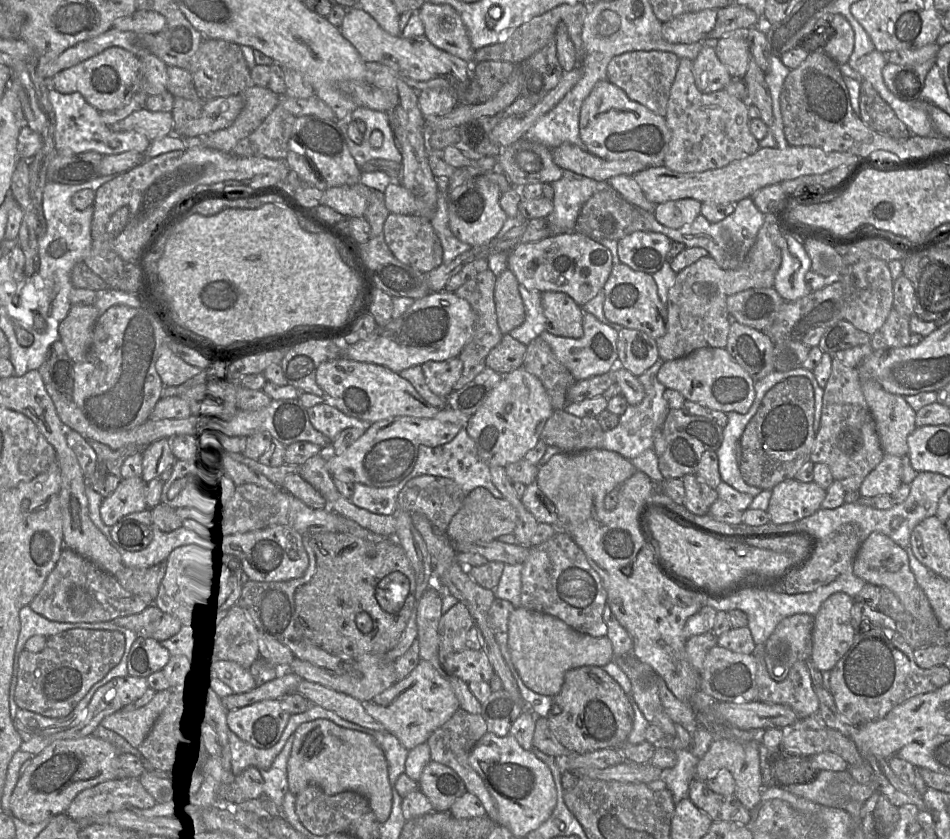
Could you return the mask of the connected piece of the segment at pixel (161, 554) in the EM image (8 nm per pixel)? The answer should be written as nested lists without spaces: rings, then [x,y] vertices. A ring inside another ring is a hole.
[[[154,524],[151,526],[153,540],[143,550],[137,552],[125,551],[118,545],[112,546],[121,556],[125,567],[148,568],[164,562],[170,553],[182,546],[198,547],[207,550],[216,549],[216,539],[202,539],[194,535],[184,526],[171,532],[164,532]]]

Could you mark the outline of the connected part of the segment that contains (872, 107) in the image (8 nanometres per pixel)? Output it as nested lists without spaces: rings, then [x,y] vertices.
[[[864,79],[861,80],[859,105],[860,119],[880,134],[894,139],[907,139],[911,136],[906,124],[897,117],[889,104]]]

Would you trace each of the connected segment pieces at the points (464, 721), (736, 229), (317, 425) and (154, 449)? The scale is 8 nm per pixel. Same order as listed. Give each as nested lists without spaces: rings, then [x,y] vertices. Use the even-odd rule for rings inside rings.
[[[462,708],[456,710],[452,717],[437,728],[428,738],[431,760],[453,769],[463,780],[468,792],[474,794],[482,802],[486,816],[498,823],[499,812],[495,800],[488,792],[483,780],[469,763],[469,755],[477,742],[488,732],[485,719],[480,714],[471,714]]]
[[[751,197],[738,201],[735,210],[728,217],[717,223],[709,222],[699,214],[696,219],[678,229],[672,229],[659,223],[654,213],[641,210],[641,213],[651,224],[651,231],[666,235],[672,242],[682,242],[687,248],[701,247],[708,251],[718,266],[725,270],[737,269],[745,261],[750,249],[756,241],[759,229],[764,223],[765,214],[754,204]],[[722,231],[729,231],[729,238],[722,238]]]
[[[326,401],[307,409],[313,427],[333,442],[347,428],[367,430],[372,423],[348,416]]]
[[[161,438],[154,441],[142,451],[142,474],[141,479],[148,483],[161,475],[167,468],[175,463],[170,439]]]

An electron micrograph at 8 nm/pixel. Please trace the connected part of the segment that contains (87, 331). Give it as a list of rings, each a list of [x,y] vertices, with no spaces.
[[[71,305],[67,316],[59,324],[60,340],[74,363],[85,359],[99,316],[94,305]]]

